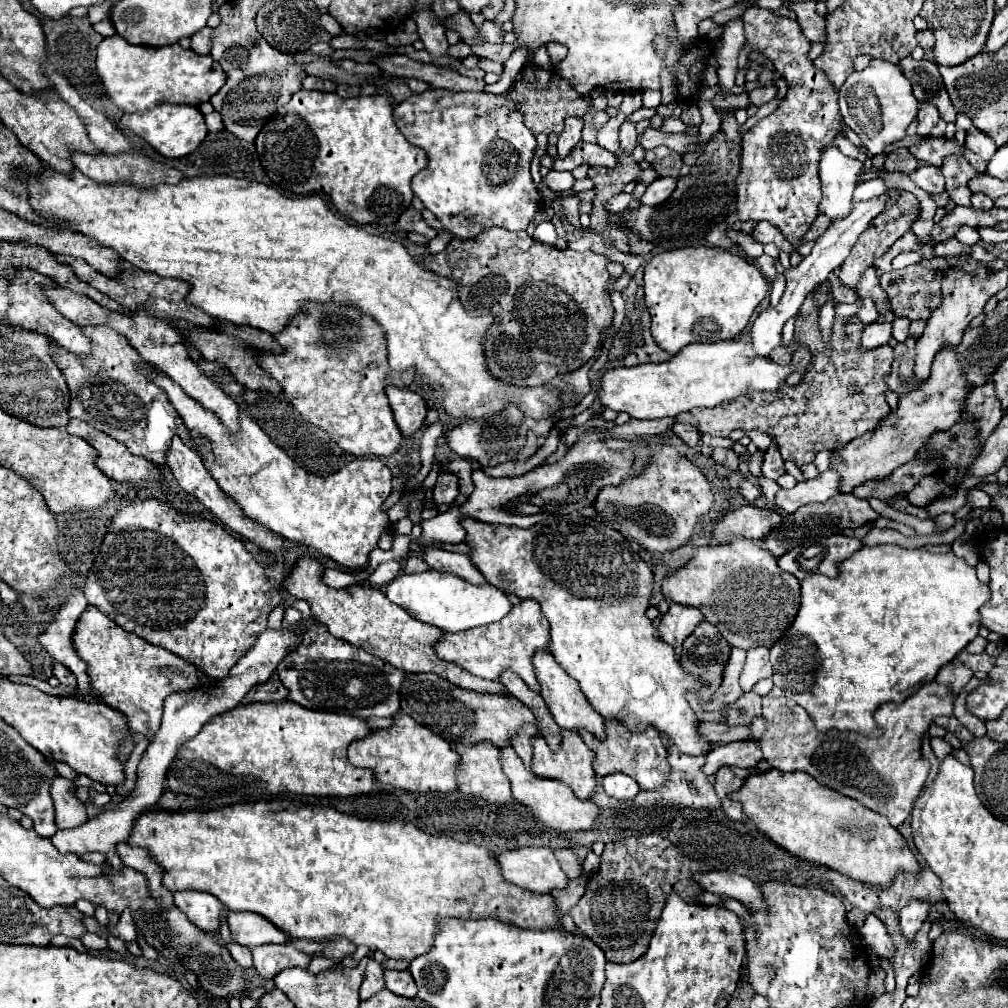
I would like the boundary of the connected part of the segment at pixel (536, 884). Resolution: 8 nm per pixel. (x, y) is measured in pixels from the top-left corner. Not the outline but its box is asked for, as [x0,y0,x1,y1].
[496,848,568,892]

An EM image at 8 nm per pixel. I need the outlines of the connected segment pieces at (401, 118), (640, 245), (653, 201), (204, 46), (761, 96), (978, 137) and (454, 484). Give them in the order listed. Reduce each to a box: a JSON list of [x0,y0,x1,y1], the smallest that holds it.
[[394,88,540,238],[626,230,654,254],[640,176,676,206],[190,28,212,54],[748,86,776,106],[964,126,998,162],[434,472,460,512]]

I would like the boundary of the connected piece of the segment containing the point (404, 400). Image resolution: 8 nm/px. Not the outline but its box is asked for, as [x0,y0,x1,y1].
[386,386,428,436]

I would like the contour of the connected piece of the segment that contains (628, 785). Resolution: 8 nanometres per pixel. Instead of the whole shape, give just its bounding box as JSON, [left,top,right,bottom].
[602,774,640,800]

